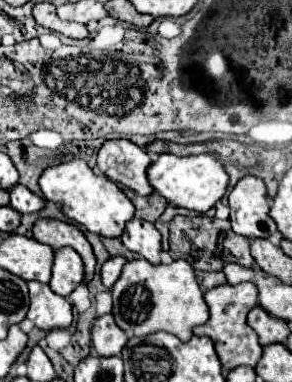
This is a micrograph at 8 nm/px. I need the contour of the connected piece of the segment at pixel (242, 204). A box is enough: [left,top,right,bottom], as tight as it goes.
[228,177,276,239]

